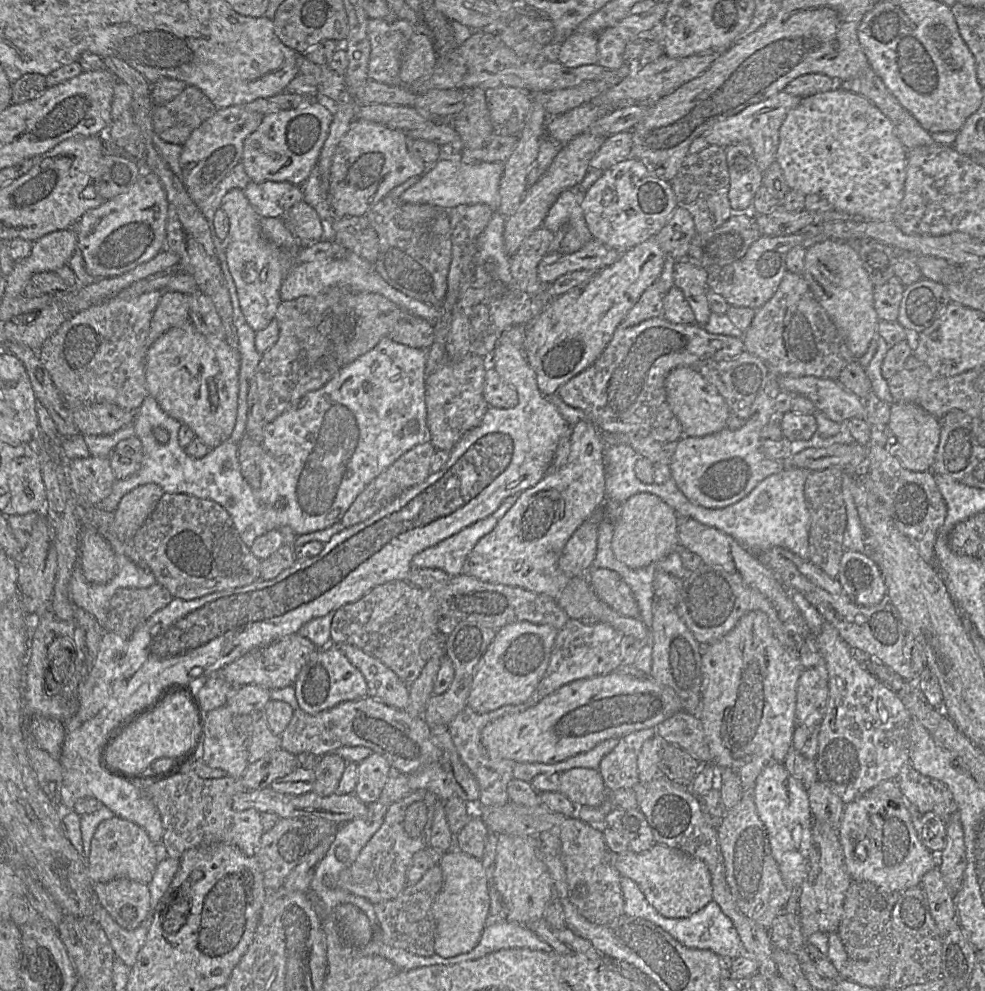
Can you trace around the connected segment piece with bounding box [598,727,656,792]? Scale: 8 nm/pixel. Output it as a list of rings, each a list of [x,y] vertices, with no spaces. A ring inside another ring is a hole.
[[[653,727],[631,732],[621,737],[613,750],[602,758],[598,771],[608,791],[633,788],[639,782],[638,755],[643,743],[655,734]]]

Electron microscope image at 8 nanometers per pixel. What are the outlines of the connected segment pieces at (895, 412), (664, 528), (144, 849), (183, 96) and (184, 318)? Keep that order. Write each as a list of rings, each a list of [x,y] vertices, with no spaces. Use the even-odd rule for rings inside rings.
[[[896,402],[891,405],[888,428],[891,435],[893,454],[901,465],[912,472],[932,470],[940,440],[940,421],[917,404]]]
[[[638,493],[621,506],[614,527],[612,552],[618,561],[631,569],[639,569],[658,563],[672,551],[679,549],[677,535],[678,514],[659,497],[650,493]]]
[[[119,816],[102,821],[91,840],[88,874],[93,882],[107,882],[115,878],[128,878],[149,883],[157,866],[155,844],[146,831],[136,823]]]
[[[190,85],[169,102],[153,107],[153,132],[164,142],[183,145],[191,133],[216,111],[214,104],[204,93]]]
[[[162,291],[151,319],[146,339],[147,348],[171,328],[181,327],[188,322],[190,322],[189,296],[177,291]]]

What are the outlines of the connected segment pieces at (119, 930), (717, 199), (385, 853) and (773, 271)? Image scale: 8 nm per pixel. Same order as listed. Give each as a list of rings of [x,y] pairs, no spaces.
[[[96,902],[92,918],[104,930],[116,957],[131,968],[145,943],[149,928],[149,916],[137,928],[125,929],[118,925],[110,914]]]
[[[709,145],[700,152],[688,154],[669,183],[678,207],[687,210],[693,217],[697,234],[715,230],[734,213],[728,198],[730,177],[726,153],[725,149],[718,145]]]
[[[418,789],[389,804],[381,827],[363,847],[356,860],[342,870],[337,878],[326,875],[323,884],[365,898],[372,904],[397,897],[408,884],[406,873],[413,855],[429,845],[438,800],[432,792]]]
[[[818,226],[786,236],[762,236],[754,242],[741,259],[725,266],[721,270],[720,281],[715,291],[726,300],[730,306],[752,308],[758,310],[776,293],[787,272],[786,256],[796,246],[805,249],[824,242],[828,238]]]

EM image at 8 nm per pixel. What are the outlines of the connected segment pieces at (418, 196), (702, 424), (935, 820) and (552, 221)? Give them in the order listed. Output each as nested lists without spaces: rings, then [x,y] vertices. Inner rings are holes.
[[[438,160],[428,166],[420,179],[400,195],[402,202],[430,204],[445,210],[460,204],[474,203],[485,203],[492,210],[499,208],[501,202],[499,185],[504,170],[503,162],[465,163],[461,160]]]
[[[682,366],[673,369],[665,379],[665,390],[667,402],[679,420],[684,436],[703,437],[727,427],[731,413],[728,404],[695,367]]]
[[[909,807],[912,824],[922,844],[931,852],[942,852],[946,845],[946,822],[934,812]]]
[[[578,189],[563,191],[550,207],[542,226],[555,233],[561,226],[567,224],[576,231],[582,246],[593,239],[590,233],[581,203],[585,193],[579,193]]]

